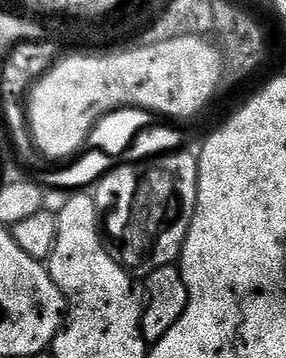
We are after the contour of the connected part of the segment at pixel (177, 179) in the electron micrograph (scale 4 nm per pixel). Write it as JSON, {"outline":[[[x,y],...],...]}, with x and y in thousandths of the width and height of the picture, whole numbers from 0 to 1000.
{"outline":[[[601,422],[483,455],[430,455],[350,494],[325,528],[360,682],[409,737],[462,768],[615,737],[689,578],[696,441],[678,425]]]}

